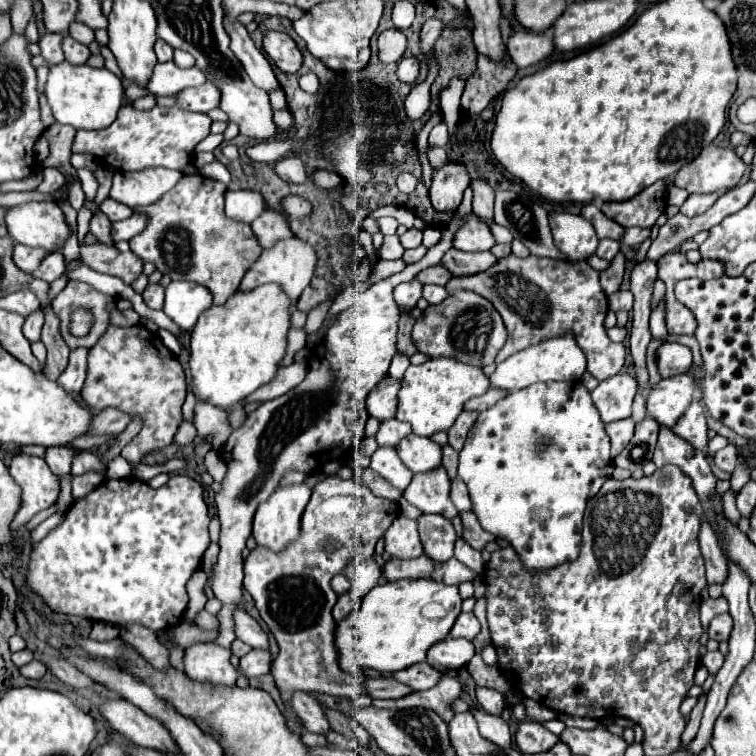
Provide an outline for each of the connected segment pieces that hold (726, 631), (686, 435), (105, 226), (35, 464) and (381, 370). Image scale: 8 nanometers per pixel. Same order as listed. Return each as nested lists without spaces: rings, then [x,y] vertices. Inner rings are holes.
[[[728,612],[716,616],[712,622],[710,622],[710,628],[708,628],[708,634],[712,640],[730,640],[730,628],[734,628],[734,622],[730,620]]]
[[[698,398],[690,404],[690,408],[684,412],[684,416],[678,420],[678,424],[672,430],[698,450],[702,450],[708,444],[706,416],[704,416],[704,408],[698,402]]]
[[[84,200],[84,208],[88,208],[92,212],[92,220],[90,220],[90,232],[104,244],[112,244],[110,240],[110,220],[100,214],[98,204],[92,200]]]
[[[18,454],[12,458],[10,476],[22,488],[22,502],[12,520],[12,530],[20,530],[40,510],[50,508],[60,492],[58,478],[50,472],[44,458]]]
[[[472,186],[466,188],[464,192],[464,200],[458,206],[458,216],[454,216],[454,220],[442,228],[442,238],[438,244],[434,244],[426,256],[410,266],[406,266],[402,272],[390,276],[388,280],[382,280],[374,286],[370,286],[370,290],[364,292],[364,298],[350,306],[348,310],[340,312],[336,322],[328,328],[326,338],[320,346],[320,350],[314,352],[314,356],[308,362],[308,374],[306,378],[292,388],[290,392],[268,400],[264,404],[260,404],[254,412],[250,412],[246,416],[246,422],[234,430],[230,434],[230,438],[226,440],[226,444],[220,448],[220,458],[226,462],[228,472],[226,478],[222,480],[222,492],[216,494],[216,506],[218,506],[218,520],[222,526],[220,532],[220,554],[218,554],[218,562],[214,566],[214,582],[212,582],[212,590],[214,596],[222,602],[222,604],[234,604],[238,606],[242,602],[242,580],[244,580],[244,560],[242,560],[242,550],[246,546],[248,536],[252,534],[252,518],[254,512],[258,508],[260,502],[264,502],[280,484],[280,478],[286,470],[298,470],[298,472],[308,472],[308,470],[320,470],[320,466],[324,466],[330,460],[346,460],[352,450],[354,450],[354,438],[352,438],[352,426],[364,426],[368,420],[368,412],[366,412],[366,396],[368,392],[388,374],[388,366],[396,354],[396,332],[398,332],[398,320],[400,320],[400,308],[392,298],[392,290],[394,286],[398,286],[400,282],[408,282],[412,280],[420,270],[434,266],[440,262],[440,258],[444,256],[444,252],[452,246],[452,238],[454,232],[464,224],[466,214],[472,212]]]

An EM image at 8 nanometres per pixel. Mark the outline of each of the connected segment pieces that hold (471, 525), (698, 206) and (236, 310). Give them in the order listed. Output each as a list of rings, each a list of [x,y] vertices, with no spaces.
[[[460,512],[460,518],[462,518],[462,524],[464,524],[464,540],[466,540],[472,548],[484,550],[484,546],[486,546],[488,542],[494,542],[494,540],[496,540],[494,534],[486,532],[486,530],[480,526],[478,518],[474,516],[474,512]]]
[[[712,192],[712,194],[702,194],[702,196],[694,196],[694,194],[690,194],[688,198],[686,198],[686,202],[680,206],[680,214],[684,214],[684,216],[698,216],[698,214],[702,214],[702,212],[706,212],[716,200],[718,200],[718,192]]]
[[[262,284],[252,292],[236,292],[224,306],[208,308],[190,334],[190,392],[196,400],[228,410],[260,386],[272,382],[286,354],[286,334],[290,330],[290,300],[278,284]]]

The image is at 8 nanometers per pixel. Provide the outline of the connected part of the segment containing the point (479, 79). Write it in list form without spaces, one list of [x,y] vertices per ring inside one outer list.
[[[478,54],[478,72],[466,80],[466,88],[460,100],[460,114],[464,118],[478,116],[496,94],[502,94],[508,82],[516,76],[516,66],[510,56],[500,62],[490,60],[488,56]]]

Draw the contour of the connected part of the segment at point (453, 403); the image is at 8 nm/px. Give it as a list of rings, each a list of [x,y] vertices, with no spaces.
[[[430,358],[420,366],[408,366],[402,388],[398,392],[398,414],[396,420],[408,422],[412,432],[418,436],[432,436],[446,432],[464,410],[466,400],[482,396],[490,388],[490,382],[482,368],[468,366],[454,358]]]

